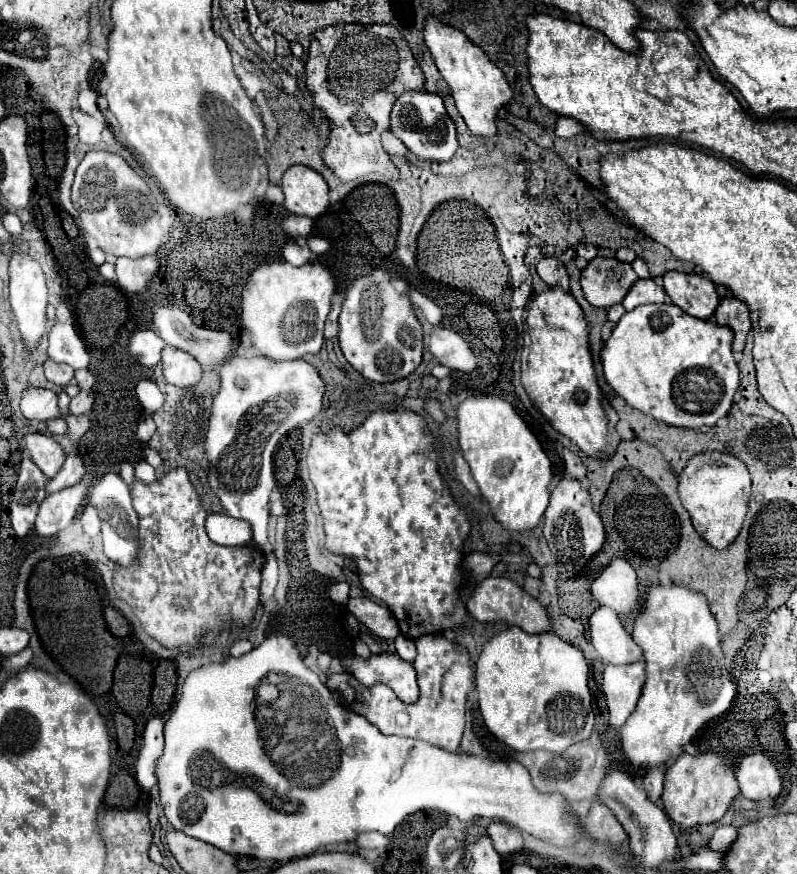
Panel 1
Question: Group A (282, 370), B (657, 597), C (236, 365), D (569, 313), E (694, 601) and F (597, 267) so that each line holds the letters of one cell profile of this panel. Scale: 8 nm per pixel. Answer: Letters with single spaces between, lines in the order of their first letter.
A C
B E
D
F

